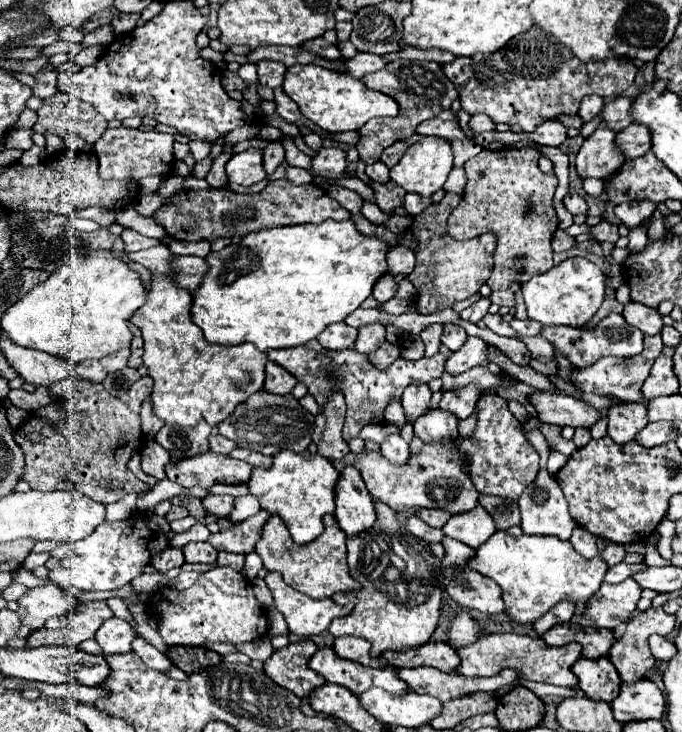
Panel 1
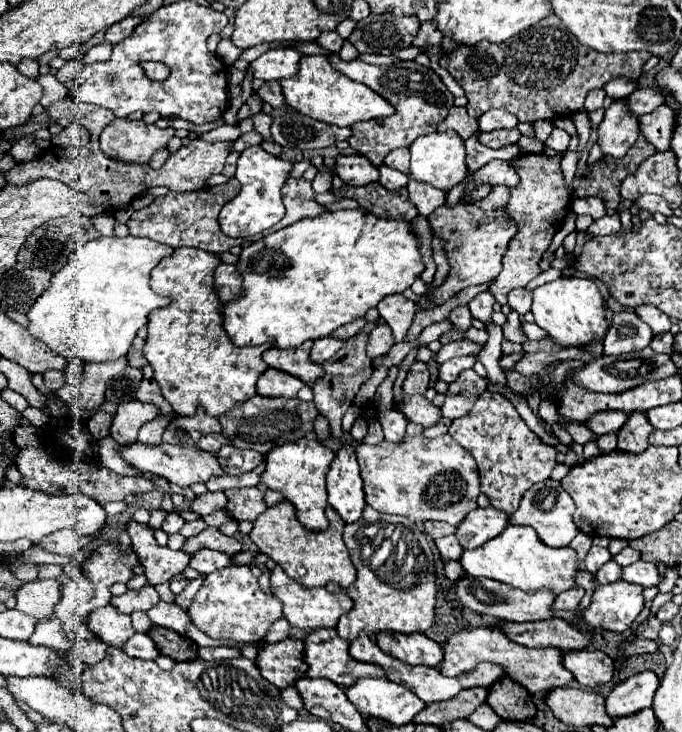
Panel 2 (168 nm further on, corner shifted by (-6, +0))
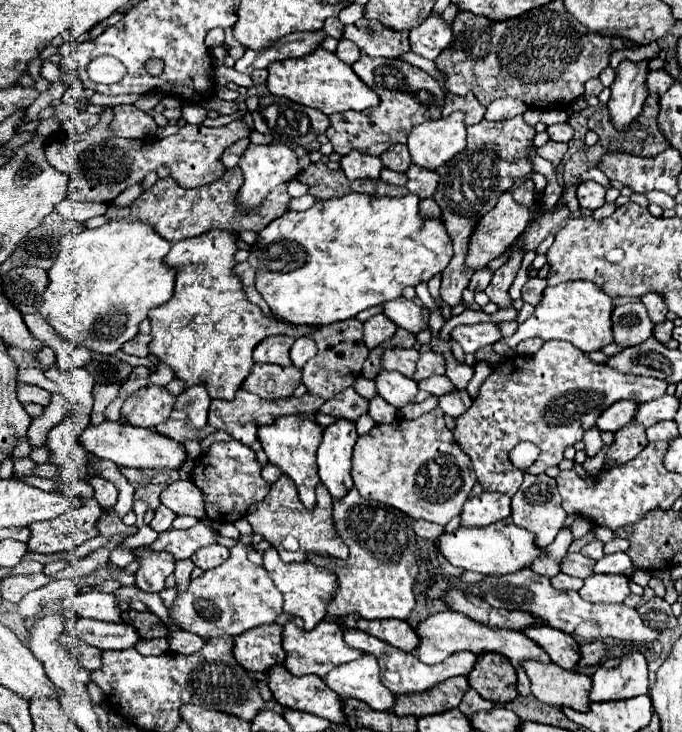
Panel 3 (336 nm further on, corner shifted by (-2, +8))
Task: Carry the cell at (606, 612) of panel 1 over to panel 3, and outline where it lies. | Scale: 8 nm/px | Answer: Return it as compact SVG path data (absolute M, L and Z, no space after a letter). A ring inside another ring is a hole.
M592 574L578 594L588 602L624 602L630 596L628 578L624 574Z

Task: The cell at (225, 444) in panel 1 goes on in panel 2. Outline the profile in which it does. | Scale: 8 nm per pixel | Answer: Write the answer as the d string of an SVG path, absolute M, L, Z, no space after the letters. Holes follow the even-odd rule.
M212 434L212 436L204 436L200 442L198 442L198 446L202 448L202 450L206 450L206 452L212 452L212 454L218 454L218 450L224 446L224 444L228 444L230 440L224 436L224 434Z

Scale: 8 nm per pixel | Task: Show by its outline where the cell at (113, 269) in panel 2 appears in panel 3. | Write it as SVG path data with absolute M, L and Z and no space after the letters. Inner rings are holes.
M110 220L100 228L66 234L44 292L40 314L66 340L94 352L114 354L138 334L138 324L148 310L164 304L174 294L176 268L164 262L170 242L140 220Z

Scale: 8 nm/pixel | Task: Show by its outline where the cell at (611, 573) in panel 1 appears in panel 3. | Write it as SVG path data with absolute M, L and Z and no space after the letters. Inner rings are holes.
M568 552L564 556L564 560L560 562L560 572L584 580L586 576L592 576L592 566L594 566L594 560L592 558L586 558L582 554L570 554Z

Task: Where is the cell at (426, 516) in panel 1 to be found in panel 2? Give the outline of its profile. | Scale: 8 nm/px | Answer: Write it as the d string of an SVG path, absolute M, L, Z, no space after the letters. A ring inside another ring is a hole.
M428 520L428 522L424 522L424 532L430 534L432 538L440 538L440 536L454 534L456 532L456 526L444 524L442 520Z

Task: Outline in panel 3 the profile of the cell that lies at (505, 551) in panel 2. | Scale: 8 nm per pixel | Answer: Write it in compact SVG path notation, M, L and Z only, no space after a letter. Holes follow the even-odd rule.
M510 518L484 528L460 526L452 534L442 534L436 540L436 550L440 550L440 554L452 566L460 566L464 570L480 574L512 574L516 570L526 568L526 564L532 564L534 558L542 554L542 550L534 546L532 532L518 528L516 524L512 524Z

